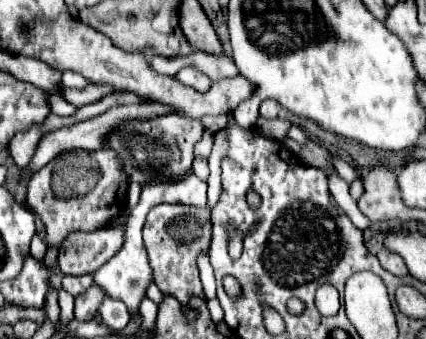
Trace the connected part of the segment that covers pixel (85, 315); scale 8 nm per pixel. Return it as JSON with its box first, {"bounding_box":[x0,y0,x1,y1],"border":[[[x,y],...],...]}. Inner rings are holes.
{"bounding_box":[75,286,105,320],"border":[[[91,286],[83,294],[75,298],[75,318],[77,320],[93,320],[93,314],[99,310],[105,294],[99,286]]]}

